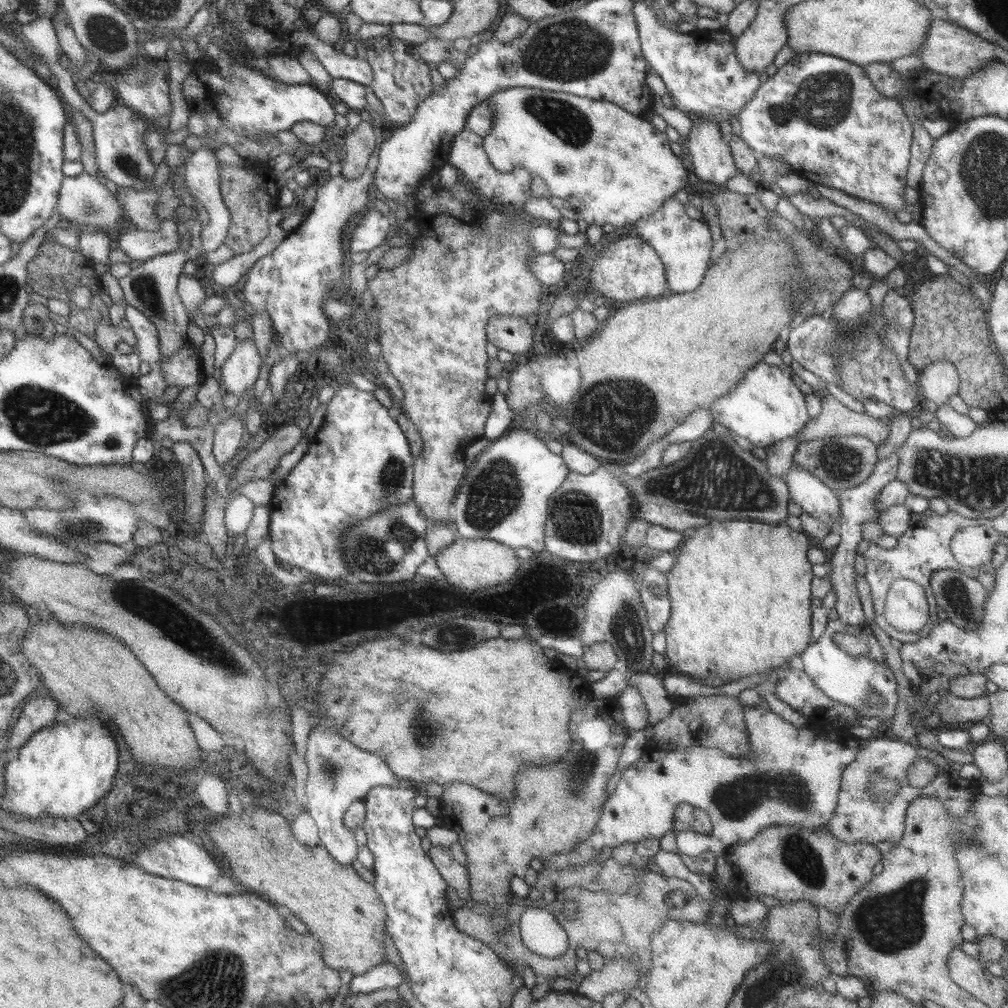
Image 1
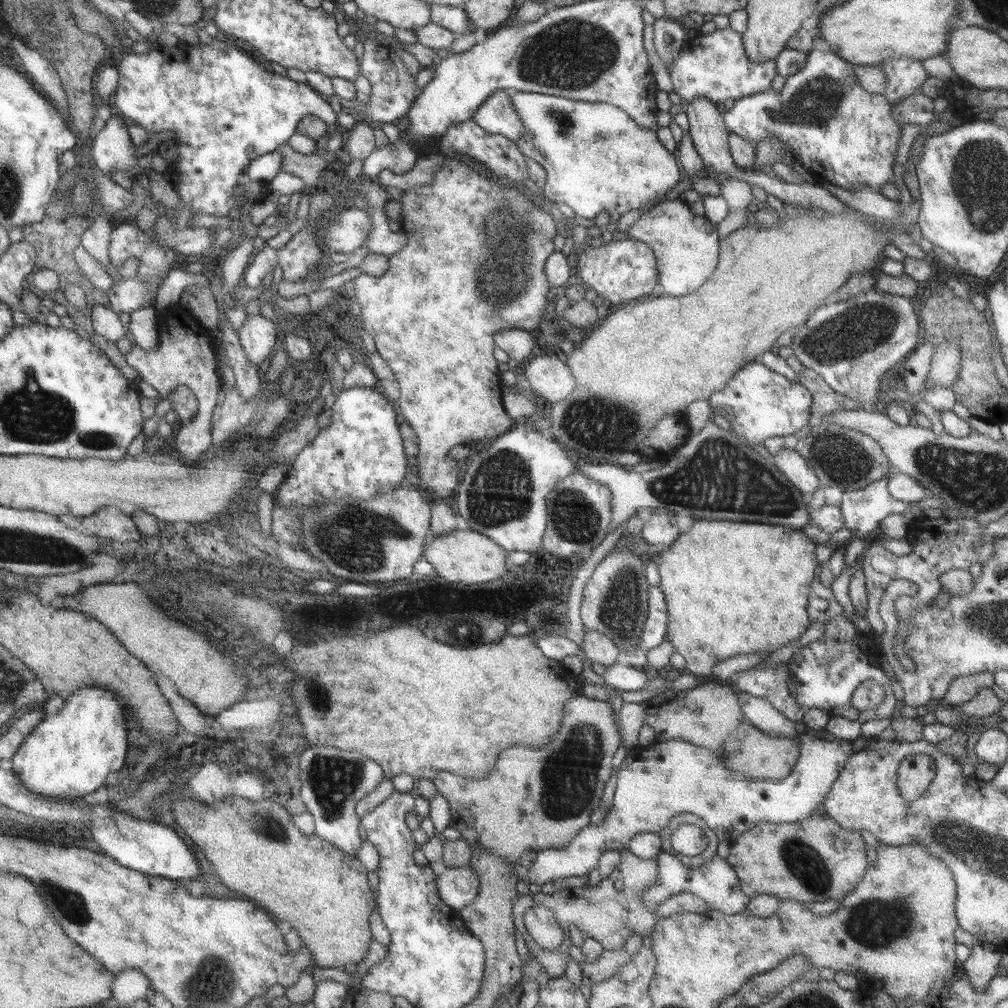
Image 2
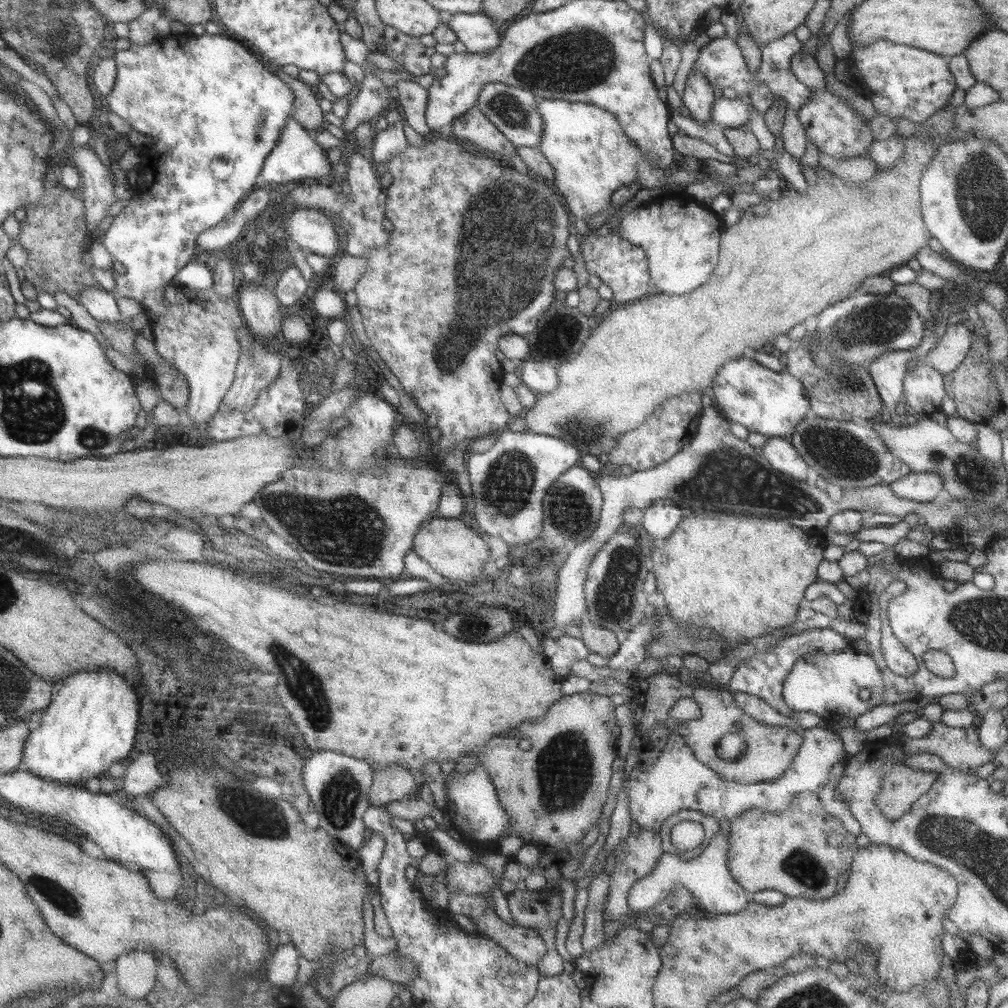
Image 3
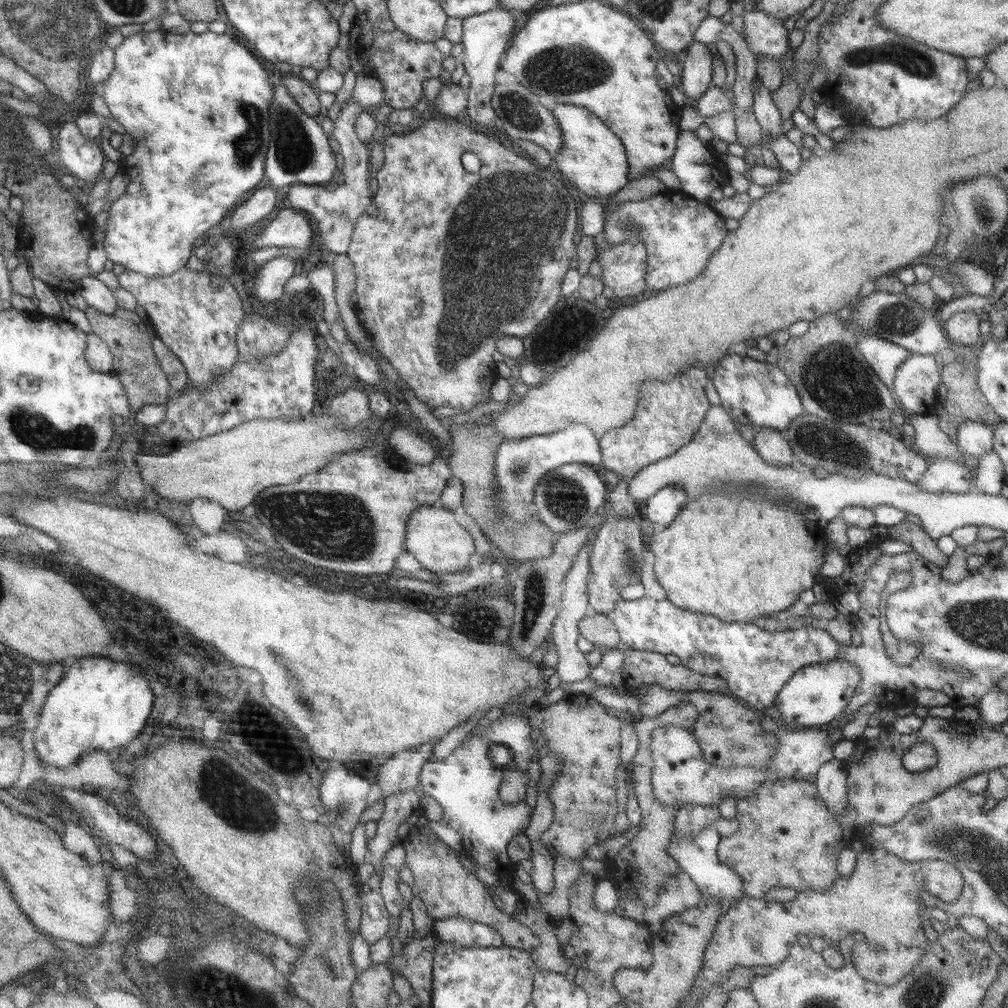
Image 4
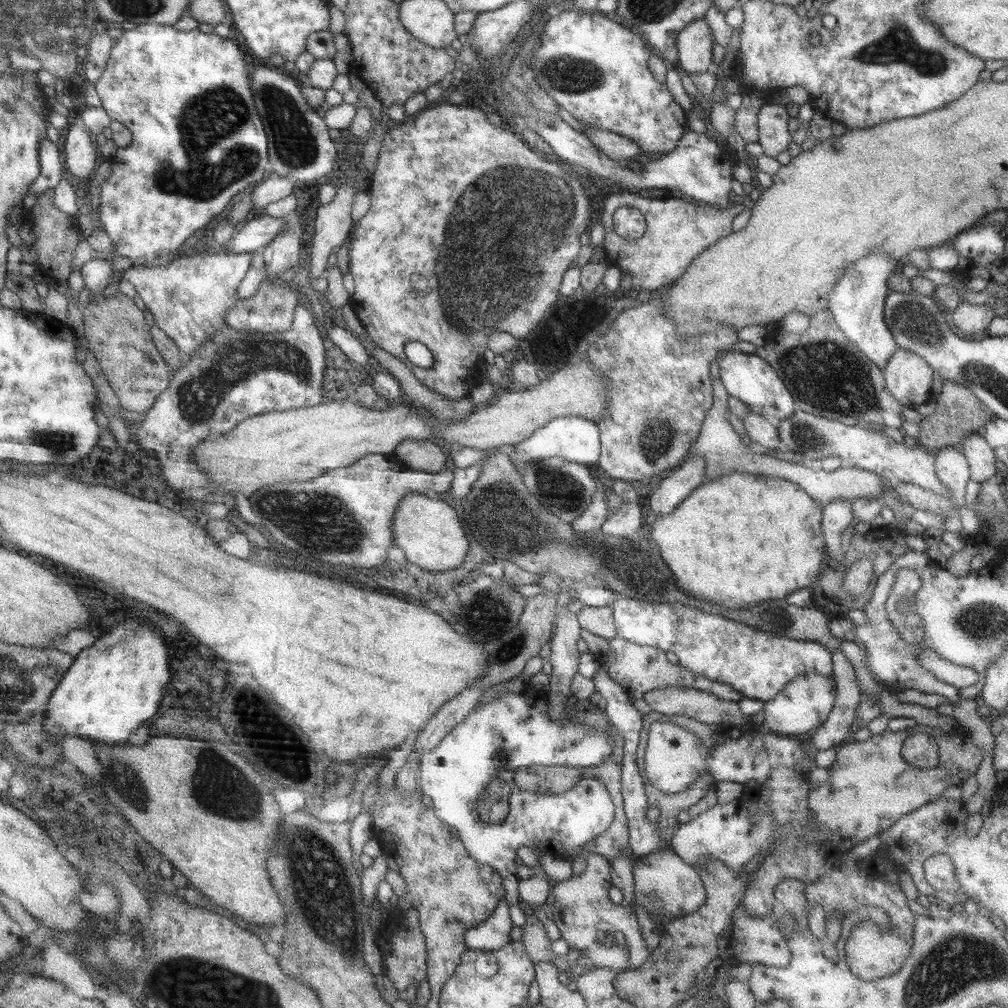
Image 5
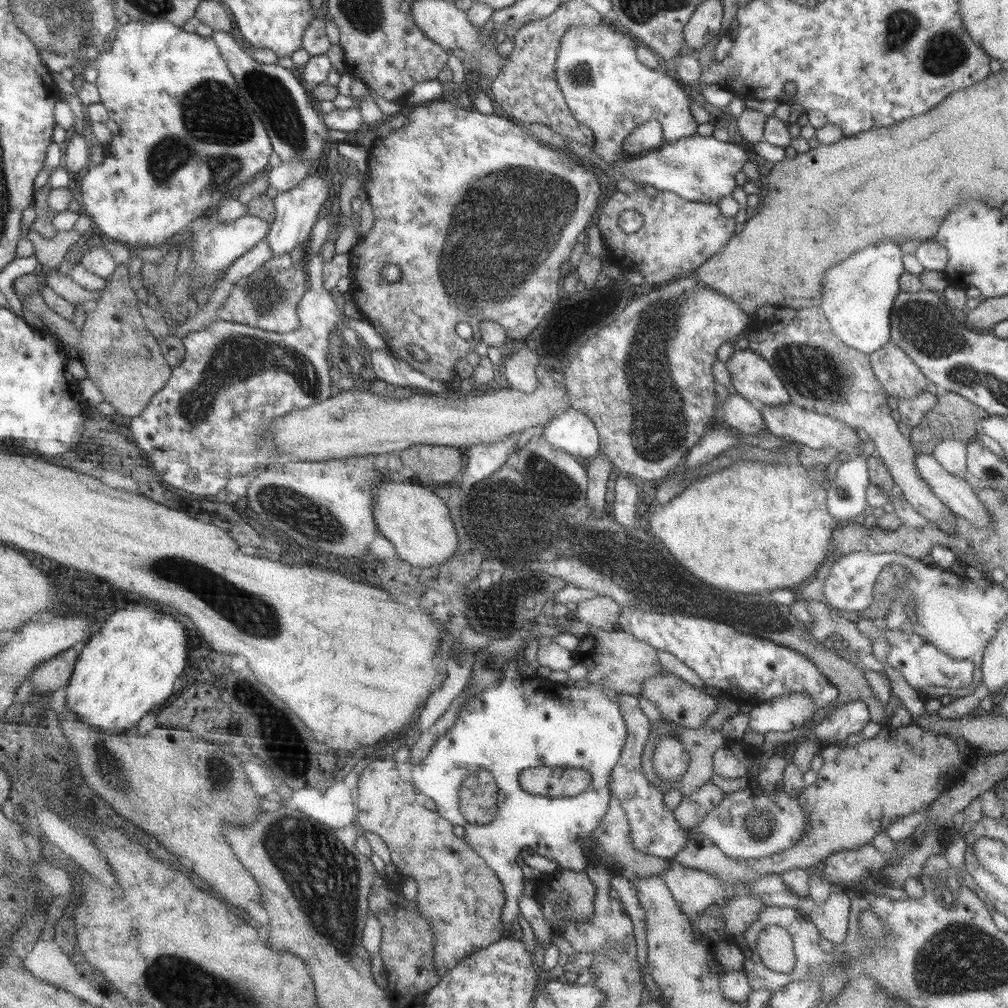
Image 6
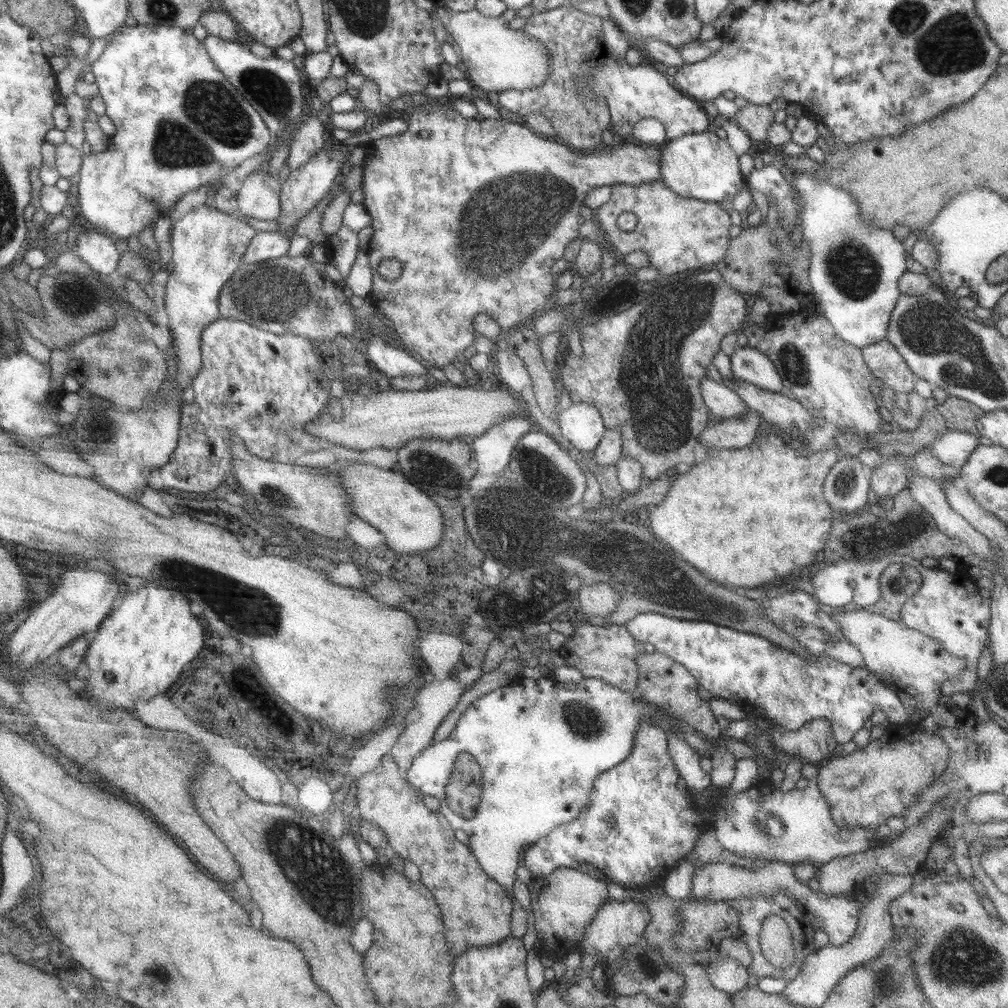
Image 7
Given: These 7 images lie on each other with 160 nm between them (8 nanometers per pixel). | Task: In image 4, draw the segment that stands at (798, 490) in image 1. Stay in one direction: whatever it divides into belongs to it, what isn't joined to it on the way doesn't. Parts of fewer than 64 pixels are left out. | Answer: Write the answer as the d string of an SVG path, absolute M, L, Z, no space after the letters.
M759 428L752 440L759 458L771 466L790 466L793 453L780 431Z

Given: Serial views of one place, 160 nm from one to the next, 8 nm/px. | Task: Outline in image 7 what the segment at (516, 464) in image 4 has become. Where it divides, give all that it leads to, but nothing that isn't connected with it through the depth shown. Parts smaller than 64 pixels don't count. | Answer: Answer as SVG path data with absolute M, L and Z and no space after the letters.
M574 402L557 416L561 436L580 452L590 452L605 434L606 428L594 406Z

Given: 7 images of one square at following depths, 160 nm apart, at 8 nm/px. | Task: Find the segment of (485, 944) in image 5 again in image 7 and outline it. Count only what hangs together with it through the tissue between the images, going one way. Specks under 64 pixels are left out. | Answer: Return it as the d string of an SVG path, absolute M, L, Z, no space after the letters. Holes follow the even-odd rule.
M550 676L533 678L523 678L518 677L512 682L509 682L505 686L500 686L495 688L495 690L489 691L487 694L480 696L477 700L471 702L469 707L461 714L459 720L456 722L455 728L451 731L451 734L445 738L445 740L440 740L439 742L434 742L431 745L427 745L413 760L411 764L406 768L405 773L403 773L404 779L413 787L416 788L422 795L427 794L427 796L434 796L439 801L438 811L448 820L453 830L460 828L467 835L467 840L469 844L467 847L475 855L476 861L480 864L483 872L492 878L505 893L512 892L513 883L515 882L515 870L517 870L516 863L519 860L519 850L523 844L531 845L542 836L549 834L556 826L560 824L567 824L575 818L578 818L579 813L582 812L584 808L588 805L588 794L591 791L591 784L594 782L594 778L602 772L609 770L612 766L619 764L625 757L626 754L630 753L634 732L637 730L638 724L643 719L649 719L654 725L661 727L667 737L667 752L674 764L675 768L678 770L678 776L683 778L686 782L686 788L692 790L693 792L702 791L710 783L710 775L707 775L700 767L699 760L700 757L695 754L695 749L689 747L683 739L679 739L677 735L687 729L679 721L676 720L676 724L672 727L669 726L670 714L665 713L668 717L667 725L661 726L663 722L661 709L655 708L653 704L641 700L638 696L632 695L627 692L623 692L603 680L598 678L583 678L578 683L574 690L565 690L565 688L559 688L559 684ZM459 753L469 753L480 766L480 771L482 772L482 789L480 794L480 803L478 804L478 809L471 818L461 818L458 814L455 814L449 807L445 798L444 787L446 786L448 776L453 770L454 760L457 758Z

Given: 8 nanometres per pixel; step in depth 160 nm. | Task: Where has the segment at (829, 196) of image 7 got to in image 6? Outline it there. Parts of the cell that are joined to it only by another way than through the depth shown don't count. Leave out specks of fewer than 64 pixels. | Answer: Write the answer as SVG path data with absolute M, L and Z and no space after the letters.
M890 241L871 244L828 267L822 280L819 306L843 344L869 355L890 341L889 313L899 292L898 278L903 271L900 245Z

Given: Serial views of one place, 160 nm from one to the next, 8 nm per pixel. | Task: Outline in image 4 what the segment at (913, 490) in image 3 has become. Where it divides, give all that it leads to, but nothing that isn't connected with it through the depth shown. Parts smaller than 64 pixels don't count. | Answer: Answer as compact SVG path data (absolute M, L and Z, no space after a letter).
M938 458L927 465L915 483L927 492L963 493L969 491L975 476L974 466Z

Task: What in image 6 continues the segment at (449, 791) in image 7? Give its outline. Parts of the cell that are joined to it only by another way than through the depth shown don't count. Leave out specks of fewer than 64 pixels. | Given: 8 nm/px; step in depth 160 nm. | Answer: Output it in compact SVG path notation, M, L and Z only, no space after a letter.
M478 769L462 780L458 792L459 810L470 823L491 822L498 811L498 788L493 775Z

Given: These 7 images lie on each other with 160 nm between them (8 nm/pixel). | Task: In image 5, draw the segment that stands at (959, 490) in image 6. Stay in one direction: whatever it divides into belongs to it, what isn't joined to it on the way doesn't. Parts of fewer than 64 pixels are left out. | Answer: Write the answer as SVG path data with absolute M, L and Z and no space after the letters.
M795 409L789 418L782 420L776 429L784 450L788 452L791 450L793 455L799 452L799 455L807 458L804 462L808 464L813 465L813 458L824 459L827 456L838 456L844 466L868 470L882 478L896 475L901 483L911 483L925 490L932 490L942 497L950 498L949 491L939 482L935 474L934 454L918 444L908 447L903 444L903 441L890 441L880 430L874 431L857 424L846 425L799 409Z

